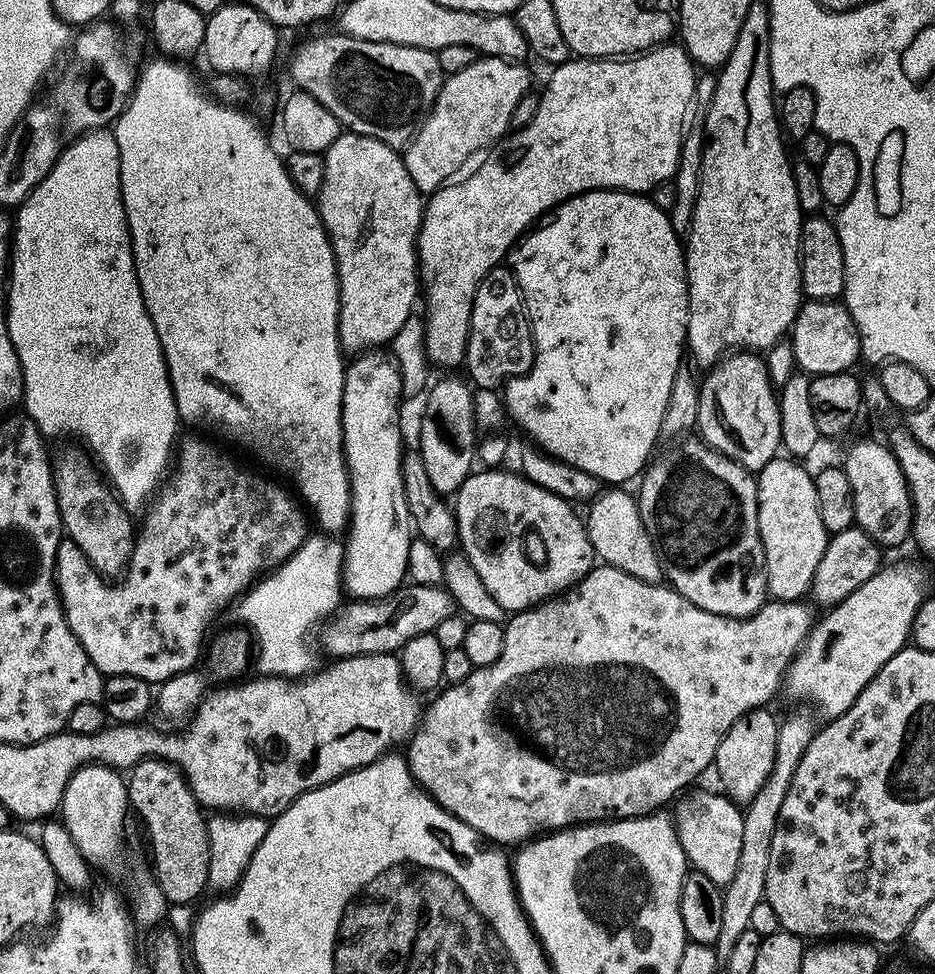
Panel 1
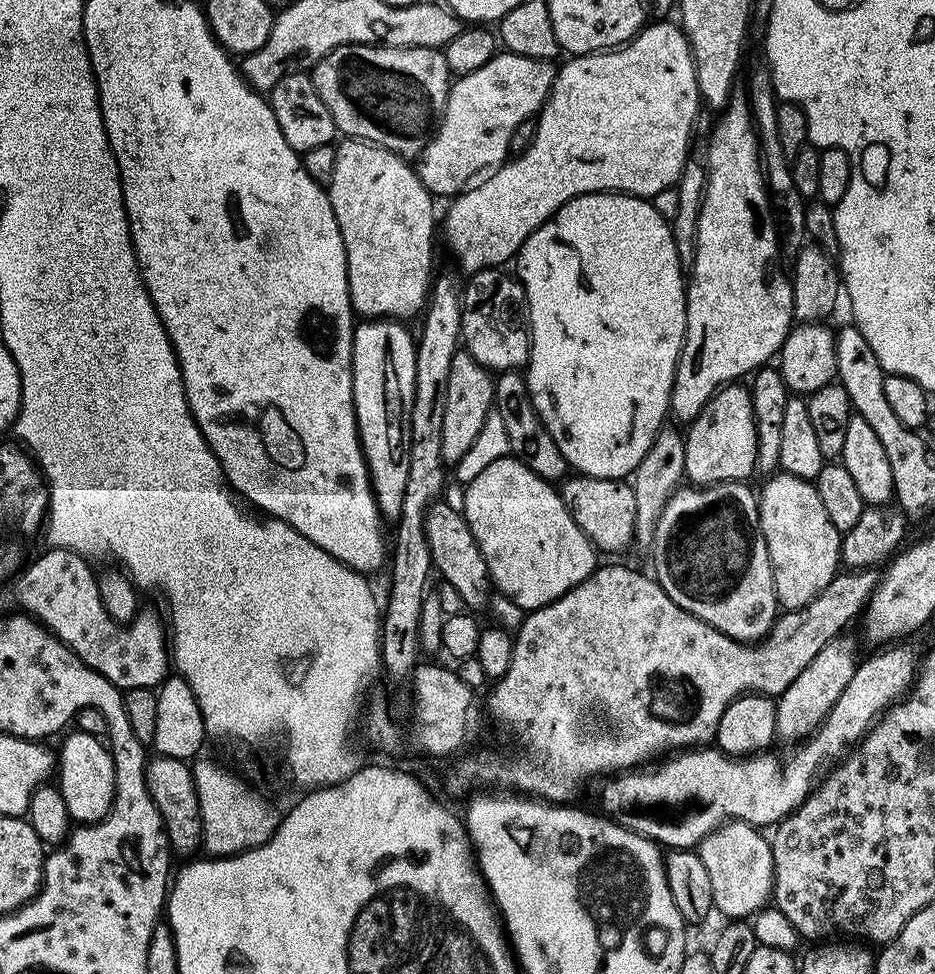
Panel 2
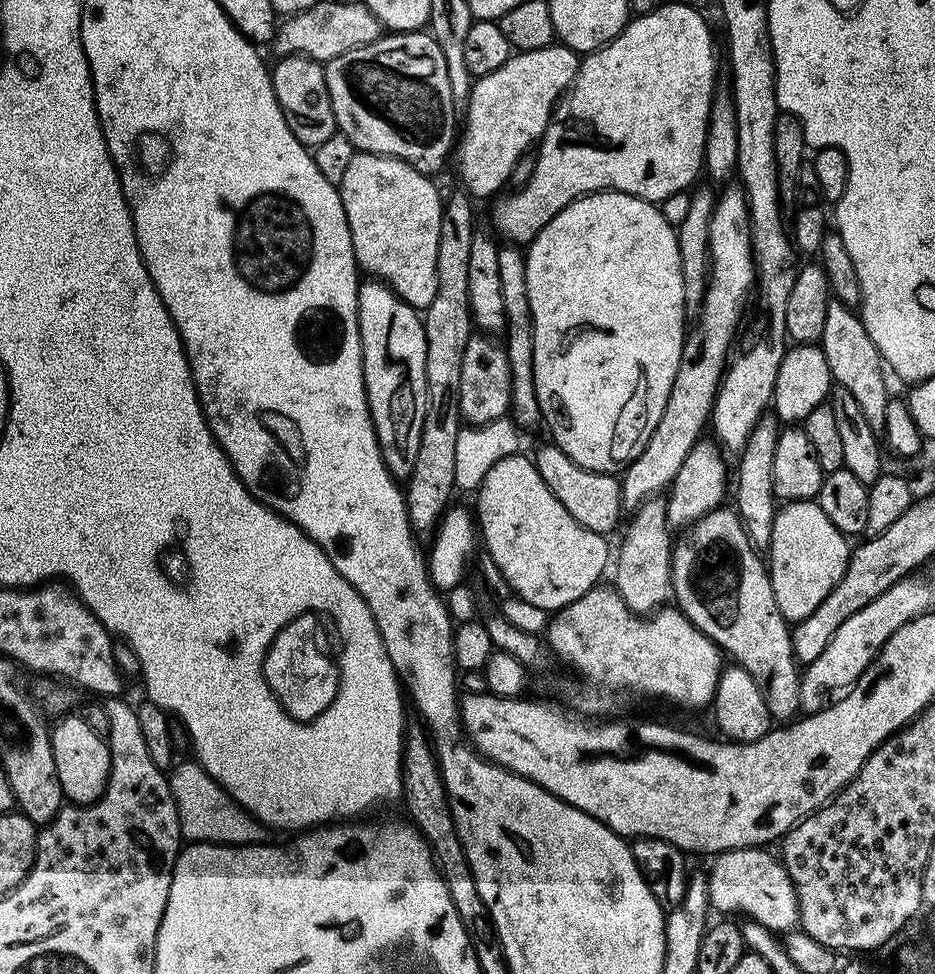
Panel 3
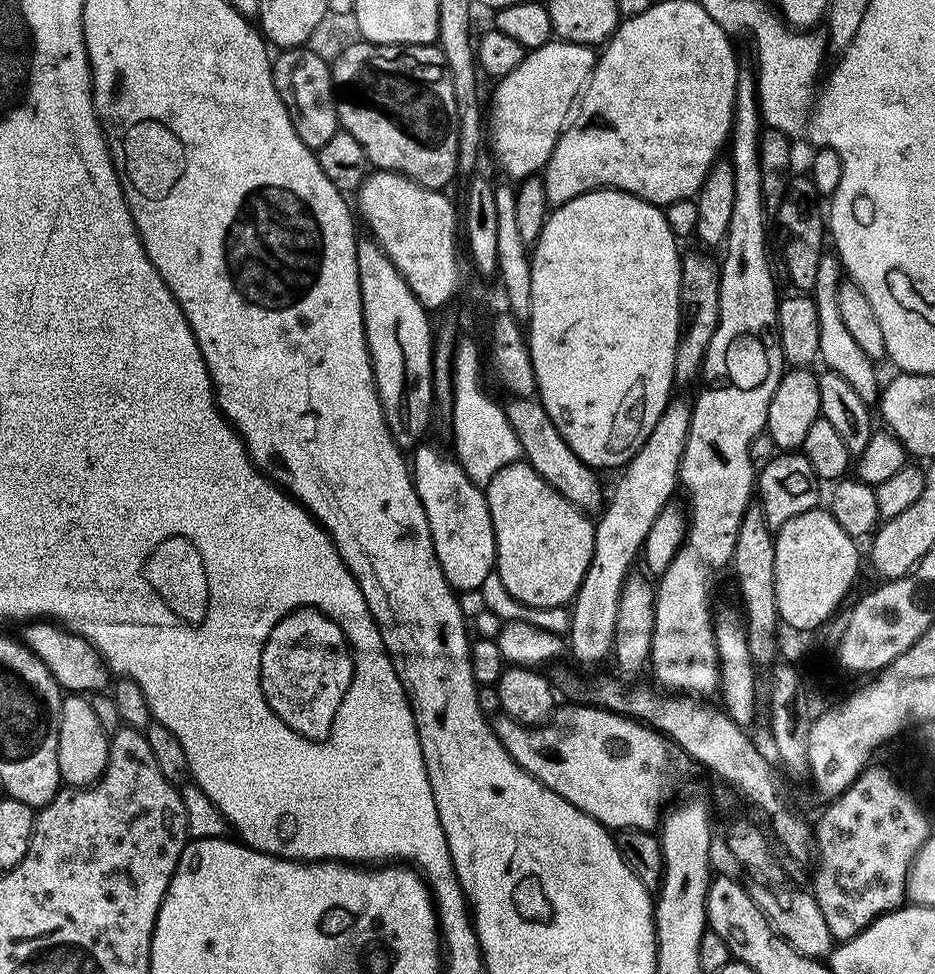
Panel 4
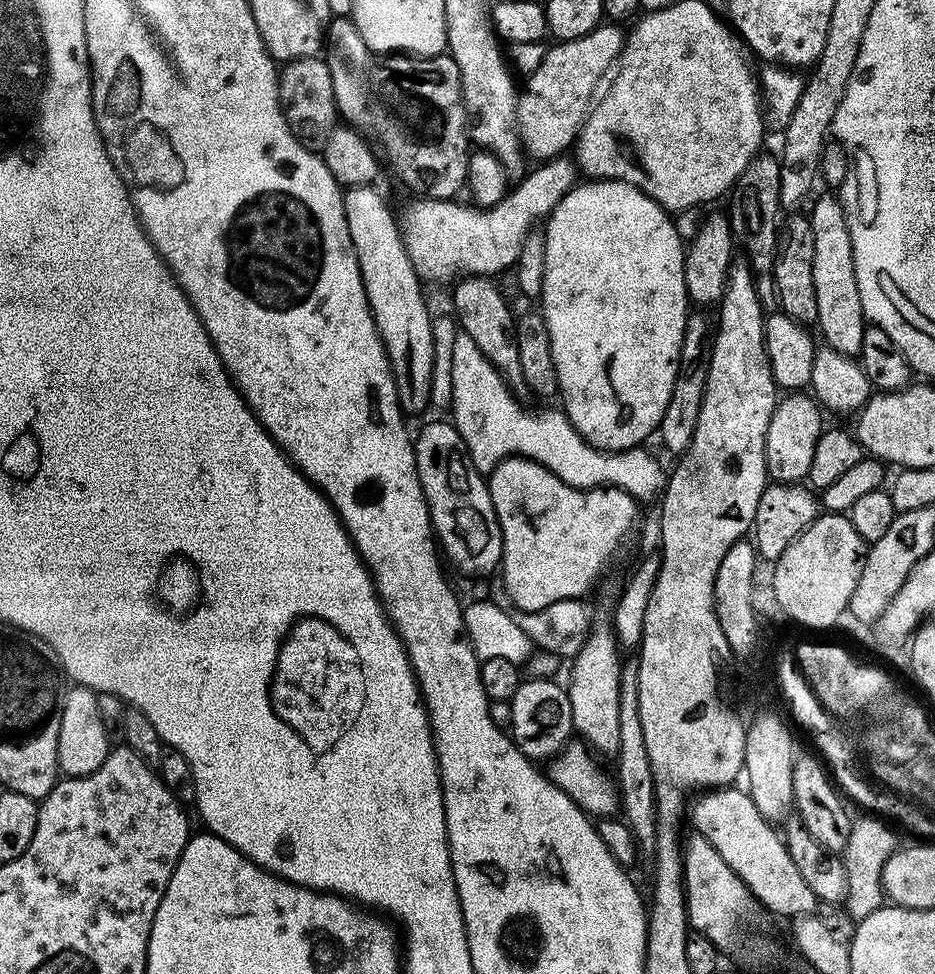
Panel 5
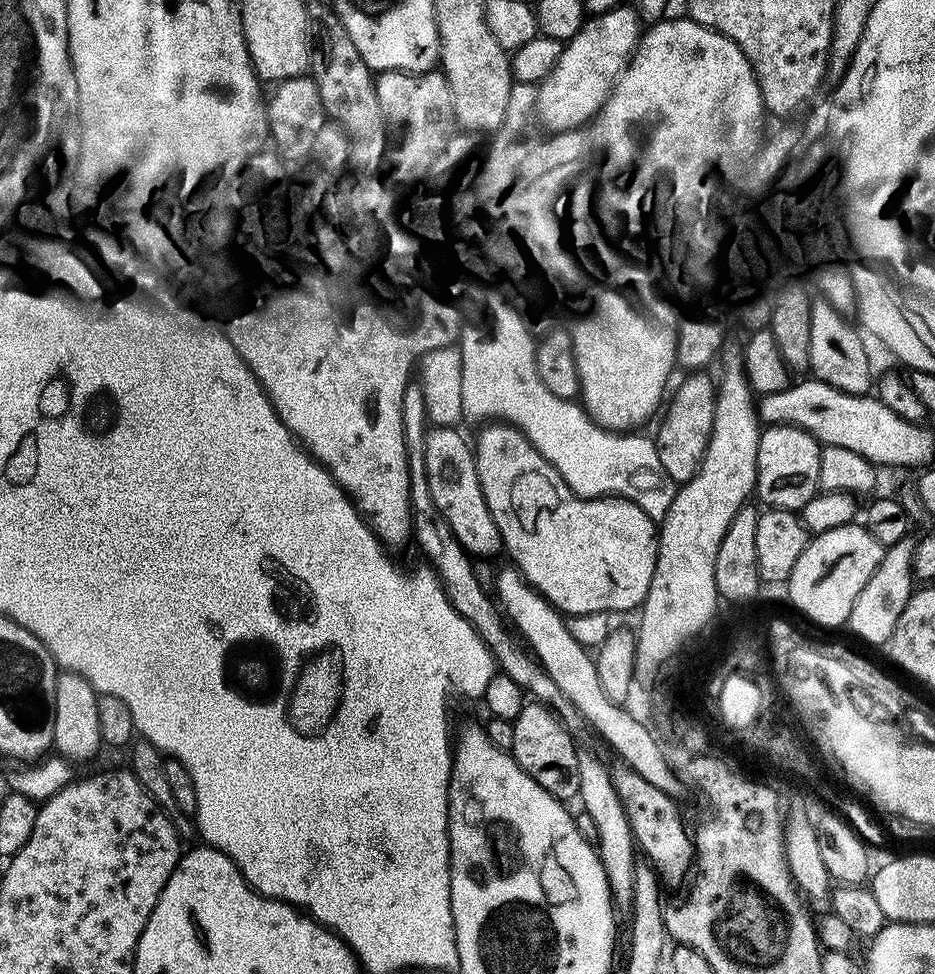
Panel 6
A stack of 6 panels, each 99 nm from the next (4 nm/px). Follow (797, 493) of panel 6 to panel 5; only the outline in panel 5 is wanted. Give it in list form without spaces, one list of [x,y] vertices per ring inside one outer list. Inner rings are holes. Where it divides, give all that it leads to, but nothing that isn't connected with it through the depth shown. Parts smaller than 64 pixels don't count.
[[[788,394],[777,403],[772,411],[770,426],[764,439],[764,463],[768,467],[769,477],[781,484],[795,484],[803,481],[810,470],[810,461],[814,458],[814,446],[818,442],[822,425],[816,413],[818,404],[808,394]]]

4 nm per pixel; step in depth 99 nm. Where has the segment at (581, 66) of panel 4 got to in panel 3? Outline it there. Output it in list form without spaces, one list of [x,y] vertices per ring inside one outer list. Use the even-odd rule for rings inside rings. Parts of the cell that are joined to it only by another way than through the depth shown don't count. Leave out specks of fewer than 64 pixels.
[[[551,44],[546,47],[540,48],[538,51],[526,51],[515,53],[511,58],[509,58],[505,63],[502,64],[498,68],[498,70],[494,70],[493,74],[484,75],[479,77],[474,83],[472,92],[469,96],[468,107],[465,109],[464,115],[466,115],[466,126],[464,128],[463,125],[463,133],[464,130],[468,134],[459,139],[459,143],[464,146],[464,174],[461,178],[461,183],[465,186],[465,189],[477,199],[482,198],[484,196],[490,196],[496,193],[504,184],[508,184],[509,180],[512,177],[512,172],[514,170],[514,166],[521,159],[523,155],[525,155],[532,147],[540,140],[543,139],[544,133],[546,133],[549,124],[551,124],[553,116],[552,112],[554,110],[554,106],[560,96],[560,94],[564,91],[564,93],[572,86],[575,81],[576,72],[579,68],[579,55],[575,53],[572,49],[561,45],[561,44]]]

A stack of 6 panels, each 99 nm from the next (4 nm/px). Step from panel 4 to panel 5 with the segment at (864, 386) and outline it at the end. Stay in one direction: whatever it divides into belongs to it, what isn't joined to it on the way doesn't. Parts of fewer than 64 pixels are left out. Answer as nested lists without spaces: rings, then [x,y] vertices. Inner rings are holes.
[[[835,195],[820,196],[816,201],[813,199],[812,212],[808,216],[810,230],[814,232],[814,298],[816,299],[815,327],[820,327],[820,332],[824,335],[823,343],[841,352],[844,356],[853,358],[859,357],[864,329],[866,327],[866,317],[862,310],[862,302],[858,294],[858,278],[854,270],[854,250],[852,249],[852,239],[848,229],[848,220],[844,216],[844,205]]]

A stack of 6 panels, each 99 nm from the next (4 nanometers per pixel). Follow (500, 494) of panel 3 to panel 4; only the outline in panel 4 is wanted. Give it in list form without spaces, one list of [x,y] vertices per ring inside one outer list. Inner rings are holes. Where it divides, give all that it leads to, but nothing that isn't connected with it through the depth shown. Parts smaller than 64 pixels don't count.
[[[517,462],[498,470],[498,474],[494,474],[492,481],[486,485],[486,495],[496,535],[494,570],[501,576],[506,590],[513,598],[531,608],[567,605],[580,589],[586,570],[592,564],[596,526],[589,513],[575,508],[566,497],[555,492],[527,462]]]

